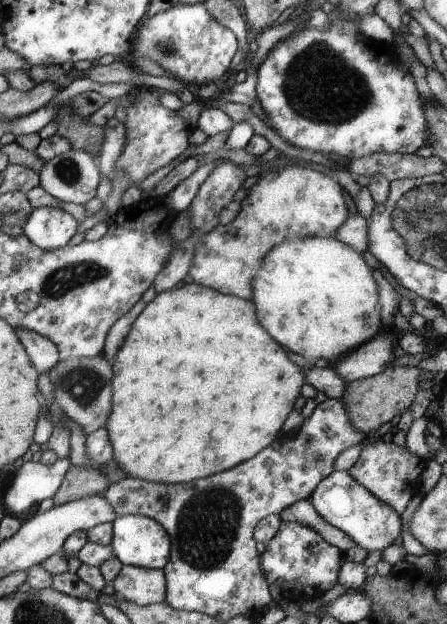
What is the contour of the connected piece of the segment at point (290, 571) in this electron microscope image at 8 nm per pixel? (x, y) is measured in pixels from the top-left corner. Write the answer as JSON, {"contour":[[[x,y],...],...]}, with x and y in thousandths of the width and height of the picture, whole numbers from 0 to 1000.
{"contour":[[[631,835],[624,853],[591,872],[586,910],[611,939],[629,942],[638,958],[702,960],[754,936],[763,897],[772,893],[758,877],[723,862],[700,843],[673,837]]]}

